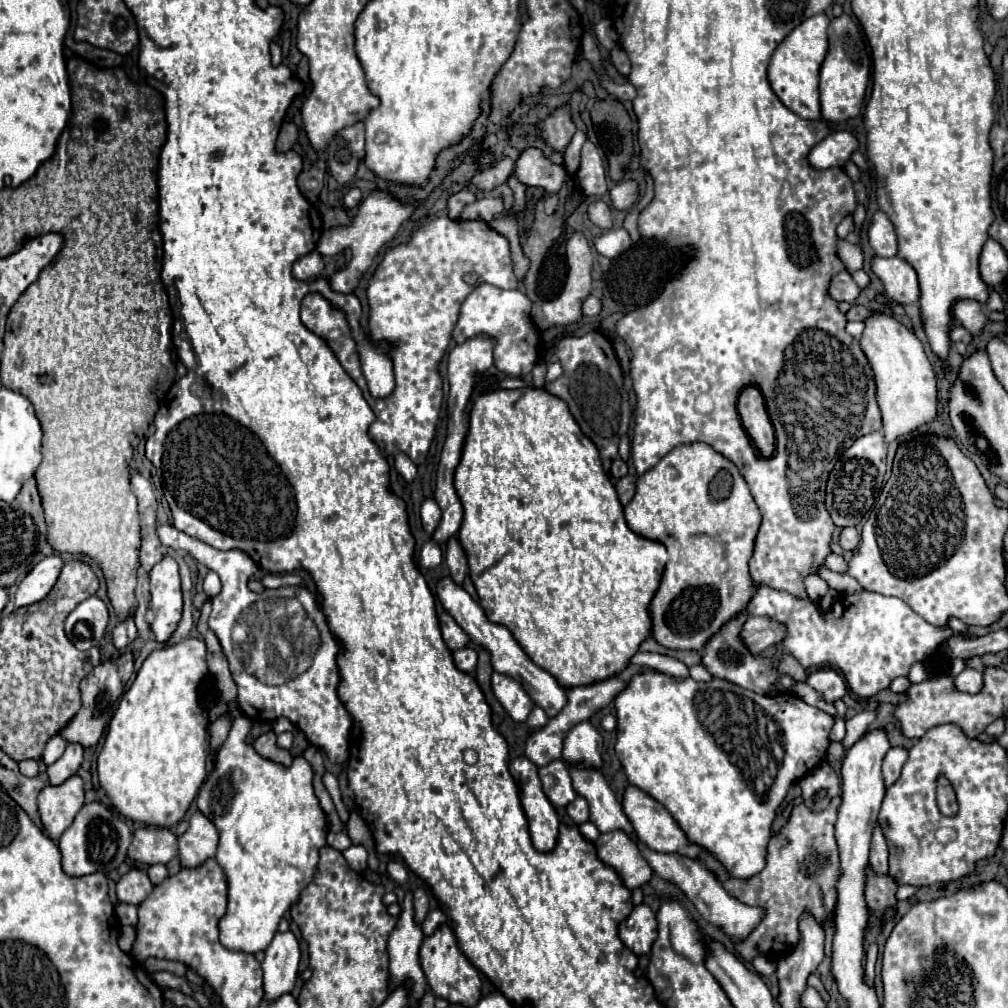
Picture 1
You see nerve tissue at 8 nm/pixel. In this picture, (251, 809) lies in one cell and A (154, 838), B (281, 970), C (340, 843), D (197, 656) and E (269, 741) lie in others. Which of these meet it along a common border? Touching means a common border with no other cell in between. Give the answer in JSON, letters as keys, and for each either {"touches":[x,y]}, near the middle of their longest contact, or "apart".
{"A":"apart","B":{"touches":[270,941]},"C":{"touches":[326,838]},"D":{"touches":[200,787]},"E":{"touches":[271,760]}}

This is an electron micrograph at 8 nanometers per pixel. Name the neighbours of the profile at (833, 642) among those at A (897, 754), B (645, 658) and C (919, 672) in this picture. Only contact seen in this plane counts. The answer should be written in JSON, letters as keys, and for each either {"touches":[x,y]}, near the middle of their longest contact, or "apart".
{"A":"apart","B":"apart","C":{"touches":[912,664]}}

